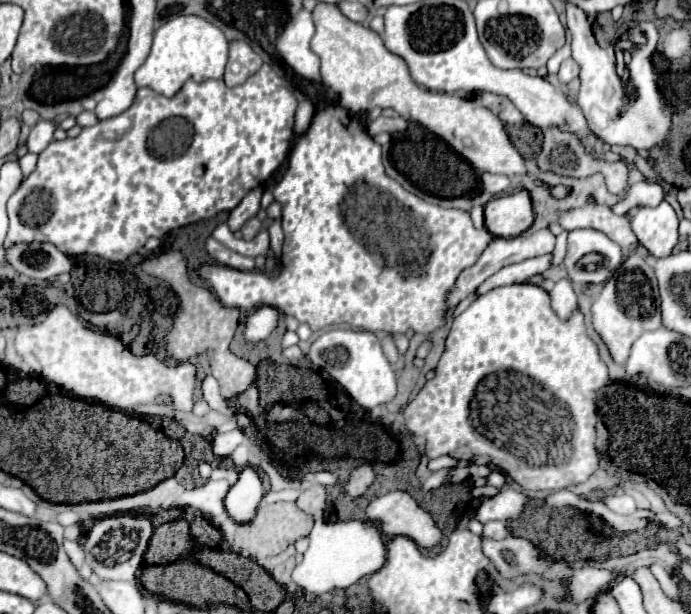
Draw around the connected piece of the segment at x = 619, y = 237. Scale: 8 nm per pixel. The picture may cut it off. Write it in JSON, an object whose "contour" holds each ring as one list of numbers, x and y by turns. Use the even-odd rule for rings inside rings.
{"contour":[[590,204,590,206,578,208,578,210,560,212,558,222,564,230,576,230,576,228,600,230,624,250,636,246,636,236,630,228,630,218,628,216,616,216,604,204]]}

